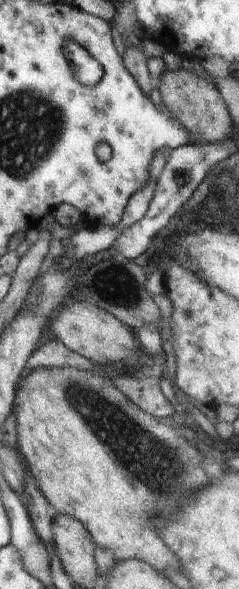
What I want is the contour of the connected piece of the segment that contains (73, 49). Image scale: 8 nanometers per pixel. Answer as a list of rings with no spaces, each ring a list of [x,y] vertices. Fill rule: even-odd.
[[[67,41],[63,48],[74,76],[86,87],[93,87],[103,75],[103,66],[76,42]]]

